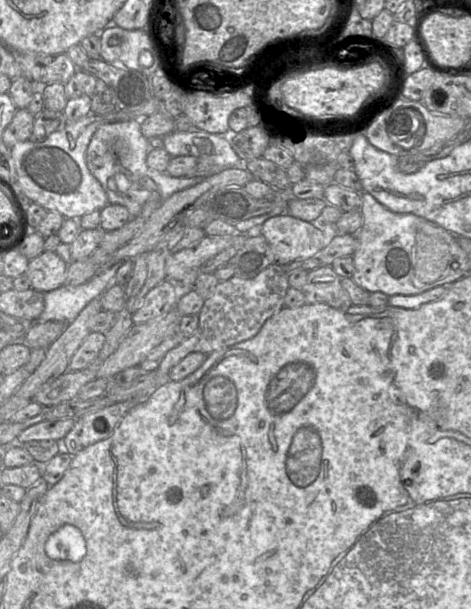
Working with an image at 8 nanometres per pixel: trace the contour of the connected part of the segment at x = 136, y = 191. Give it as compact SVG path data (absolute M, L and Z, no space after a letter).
M129 119L102 124L93 134L86 151L86 163L104 188L109 204L126 207L137 217L148 201L164 201L174 193L189 188L204 178L172 177L147 165L148 139L142 134L140 120Z

